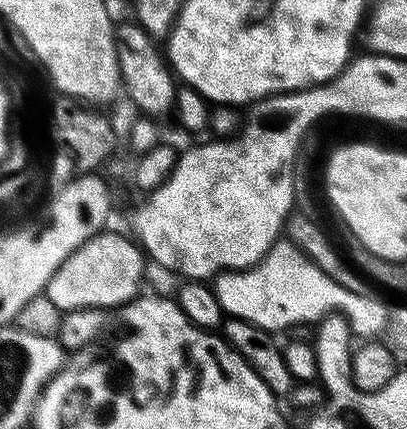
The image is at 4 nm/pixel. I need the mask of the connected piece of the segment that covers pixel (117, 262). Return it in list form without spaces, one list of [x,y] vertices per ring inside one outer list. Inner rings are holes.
[[[109,230],[91,236],[55,269],[44,295],[62,314],[86,308],[114,310],[129,304],[139,295],[144,261],[143,249],[133,239],[130,240]]]

